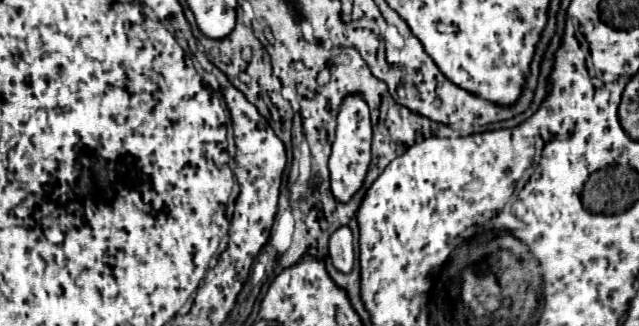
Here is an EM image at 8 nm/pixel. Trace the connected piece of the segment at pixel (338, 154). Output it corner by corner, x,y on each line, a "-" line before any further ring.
350,93
340,103
336,141
332,145
332,155
330,155
332,193
338,201
350,201
350,197
362,187
370,165
370,141
372,141
372,125
370,125
368,103
358,93

